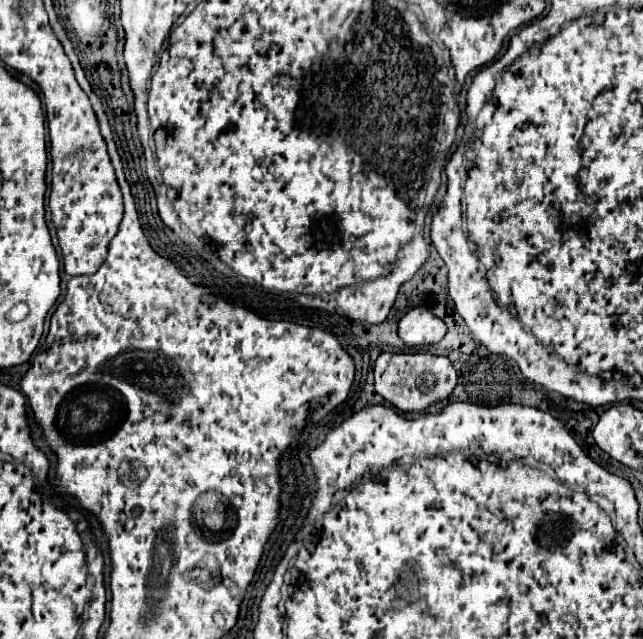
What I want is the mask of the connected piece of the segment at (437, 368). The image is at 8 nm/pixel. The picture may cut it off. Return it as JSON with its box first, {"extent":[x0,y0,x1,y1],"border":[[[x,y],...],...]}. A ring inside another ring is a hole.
{"extent":[374,352,458,412],"border":[[[426,352],[418,354],[380,354],[374,366],[376,392],[396,406],[400,412],[426,412],[432,404],[446,400],[456,382],[458,374],[446,356],[432,356]]]}

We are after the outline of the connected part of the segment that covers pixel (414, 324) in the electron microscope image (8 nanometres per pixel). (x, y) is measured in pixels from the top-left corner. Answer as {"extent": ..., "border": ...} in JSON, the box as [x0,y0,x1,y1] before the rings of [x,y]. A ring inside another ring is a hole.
{"extent":[398,308,446,346],"border":[[[414,308],[398,322],[398,336],[408,346],[436,344],[444,338],[446,324],[426,308]]]}

